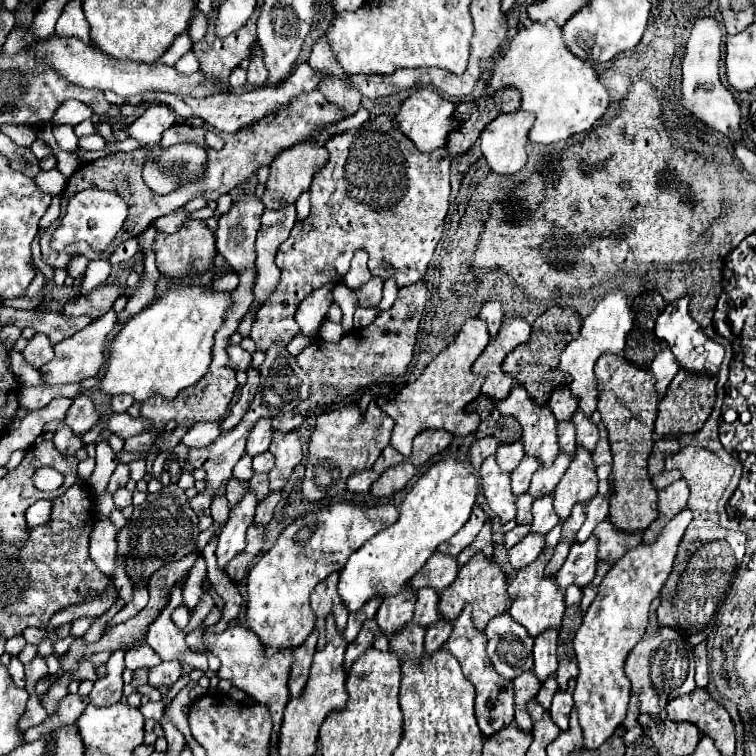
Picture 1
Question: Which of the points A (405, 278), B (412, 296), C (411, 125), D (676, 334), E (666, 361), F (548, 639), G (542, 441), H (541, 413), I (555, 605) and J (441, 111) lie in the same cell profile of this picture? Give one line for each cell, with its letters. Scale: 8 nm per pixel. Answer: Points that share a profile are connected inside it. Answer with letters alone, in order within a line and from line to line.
A
B
C J
D
E
F
G H
I

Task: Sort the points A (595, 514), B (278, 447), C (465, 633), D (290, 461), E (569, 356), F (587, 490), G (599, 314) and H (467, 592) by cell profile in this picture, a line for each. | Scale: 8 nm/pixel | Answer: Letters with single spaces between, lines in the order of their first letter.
A
B D
C
E G
F
H

